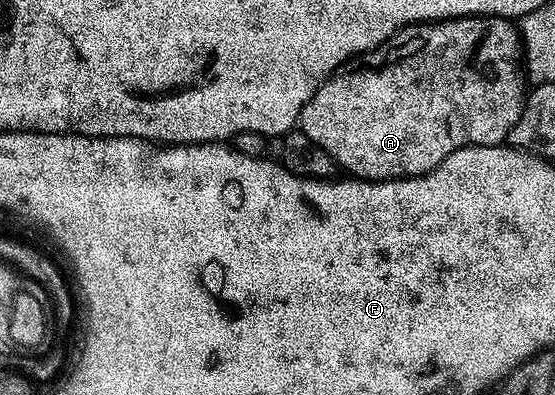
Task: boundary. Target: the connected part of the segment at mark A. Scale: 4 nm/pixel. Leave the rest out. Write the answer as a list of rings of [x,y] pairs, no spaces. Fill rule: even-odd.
[[[457,16],[455,20],[438,20],[435,22],[421,22],[410,24],[407,28],[393,34],[389,40],[384,41],[371,52],[364,52],[354,56],[345,64],[337,68],[328,79],[318,86],[314,98],[306,102],[298,121],[299,131],[310,138],[336,163],[337,169],[344,168],[349,177],[357,180],[402,180],[405,176],[425,176],[434,170],[454,150],[469,148],[471,144],[490,146],[491,144],[504,144],[507,141],[514,122],[520,120],[526,99],[526,72],[522,67],[522,41],[519,27],[511,19],[502,16]]]

